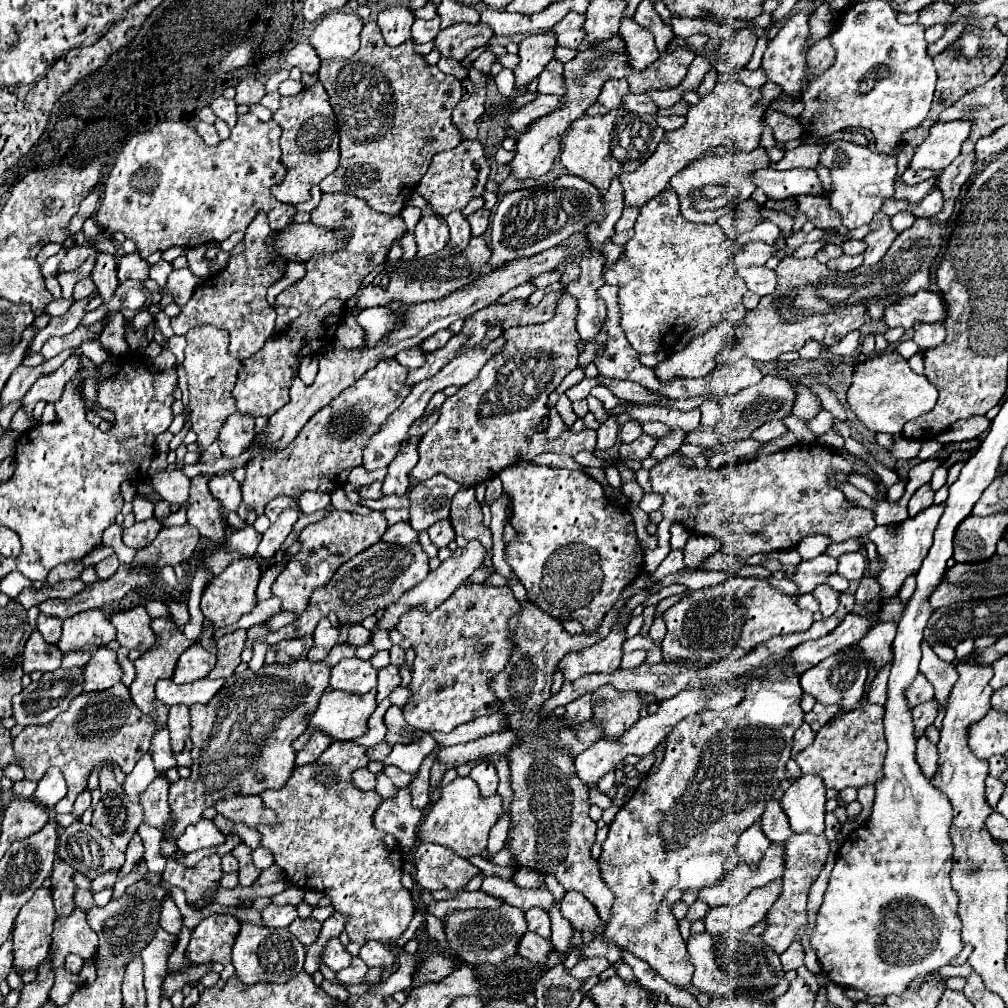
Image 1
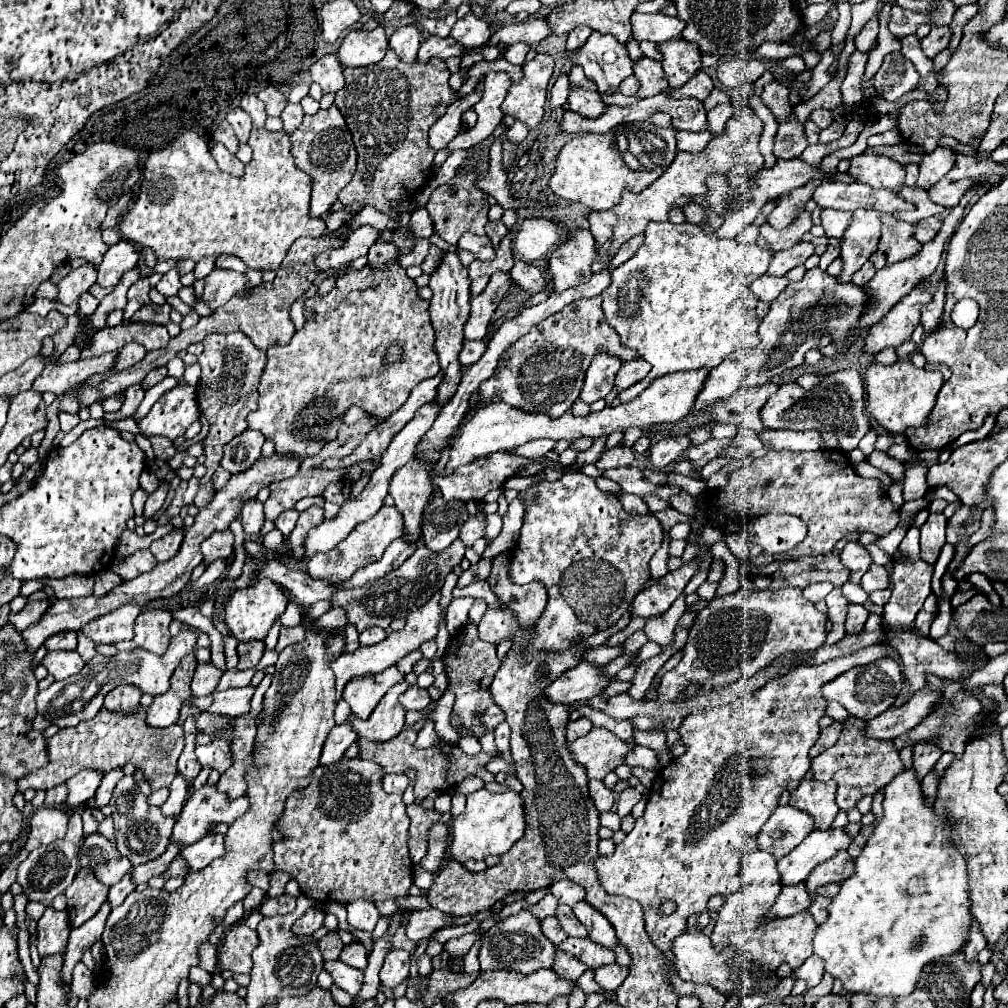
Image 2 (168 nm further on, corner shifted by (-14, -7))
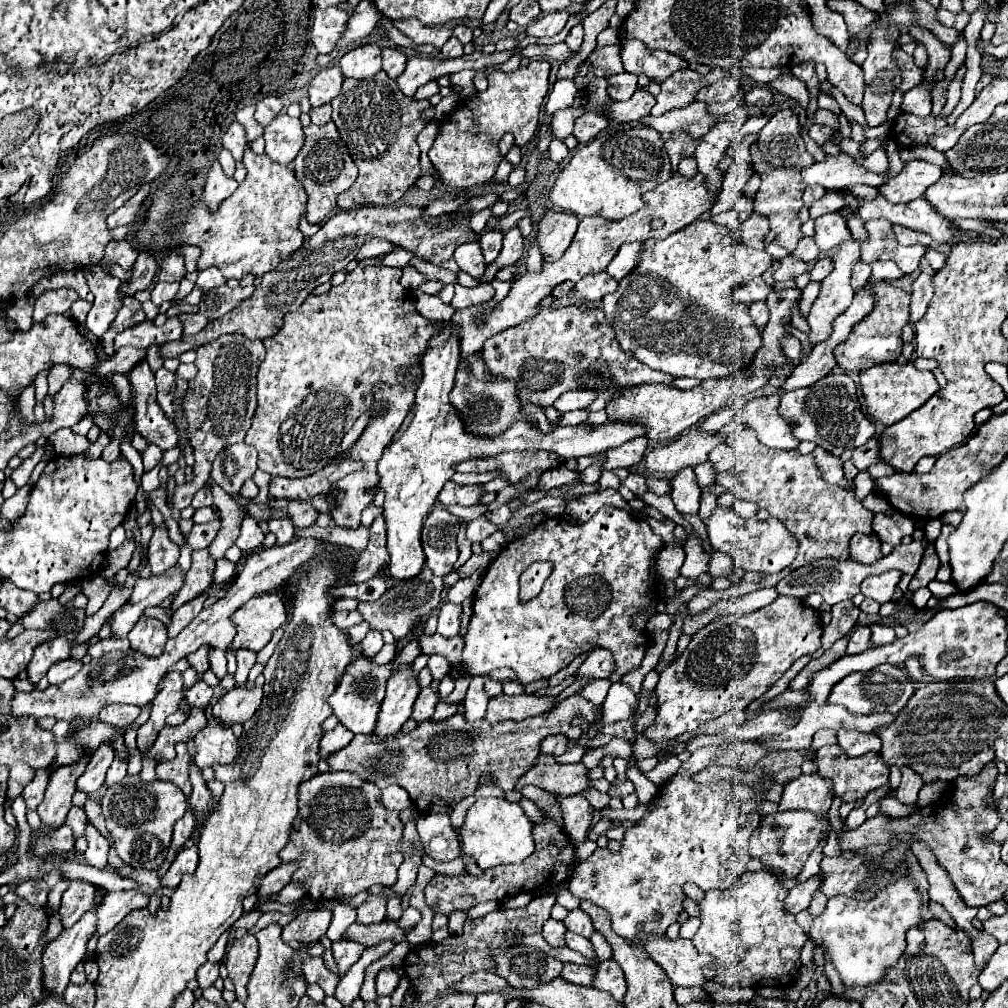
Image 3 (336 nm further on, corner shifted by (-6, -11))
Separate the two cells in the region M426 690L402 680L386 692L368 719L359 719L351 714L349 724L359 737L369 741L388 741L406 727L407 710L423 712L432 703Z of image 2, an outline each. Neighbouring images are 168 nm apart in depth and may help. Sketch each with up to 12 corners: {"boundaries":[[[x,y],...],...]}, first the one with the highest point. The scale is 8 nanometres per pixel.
{"boundaries":[[[393,685],[368,719],[351,714],[357,735],[388,741],[406,727],[399,698],[411,686]],[[414,684],[399,701],[407,710],[423,712],[432,703],[427,689]]]}

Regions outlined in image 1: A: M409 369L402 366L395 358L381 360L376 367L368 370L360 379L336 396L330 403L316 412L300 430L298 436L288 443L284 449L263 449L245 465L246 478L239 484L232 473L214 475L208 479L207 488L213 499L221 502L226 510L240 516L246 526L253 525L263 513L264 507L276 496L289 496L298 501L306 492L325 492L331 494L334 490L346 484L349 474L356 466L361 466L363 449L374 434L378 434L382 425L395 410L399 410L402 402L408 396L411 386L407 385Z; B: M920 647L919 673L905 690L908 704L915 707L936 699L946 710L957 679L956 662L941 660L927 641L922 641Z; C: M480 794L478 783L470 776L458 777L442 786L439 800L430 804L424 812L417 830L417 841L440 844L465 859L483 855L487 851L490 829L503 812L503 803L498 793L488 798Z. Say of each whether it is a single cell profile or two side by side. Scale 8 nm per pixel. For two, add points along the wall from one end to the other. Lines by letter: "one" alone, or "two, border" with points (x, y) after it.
A: two, border (241, 484), (240, 501), (235, 511)
B: two, border (919, 673), (933, 686), (935, 698)
C: one

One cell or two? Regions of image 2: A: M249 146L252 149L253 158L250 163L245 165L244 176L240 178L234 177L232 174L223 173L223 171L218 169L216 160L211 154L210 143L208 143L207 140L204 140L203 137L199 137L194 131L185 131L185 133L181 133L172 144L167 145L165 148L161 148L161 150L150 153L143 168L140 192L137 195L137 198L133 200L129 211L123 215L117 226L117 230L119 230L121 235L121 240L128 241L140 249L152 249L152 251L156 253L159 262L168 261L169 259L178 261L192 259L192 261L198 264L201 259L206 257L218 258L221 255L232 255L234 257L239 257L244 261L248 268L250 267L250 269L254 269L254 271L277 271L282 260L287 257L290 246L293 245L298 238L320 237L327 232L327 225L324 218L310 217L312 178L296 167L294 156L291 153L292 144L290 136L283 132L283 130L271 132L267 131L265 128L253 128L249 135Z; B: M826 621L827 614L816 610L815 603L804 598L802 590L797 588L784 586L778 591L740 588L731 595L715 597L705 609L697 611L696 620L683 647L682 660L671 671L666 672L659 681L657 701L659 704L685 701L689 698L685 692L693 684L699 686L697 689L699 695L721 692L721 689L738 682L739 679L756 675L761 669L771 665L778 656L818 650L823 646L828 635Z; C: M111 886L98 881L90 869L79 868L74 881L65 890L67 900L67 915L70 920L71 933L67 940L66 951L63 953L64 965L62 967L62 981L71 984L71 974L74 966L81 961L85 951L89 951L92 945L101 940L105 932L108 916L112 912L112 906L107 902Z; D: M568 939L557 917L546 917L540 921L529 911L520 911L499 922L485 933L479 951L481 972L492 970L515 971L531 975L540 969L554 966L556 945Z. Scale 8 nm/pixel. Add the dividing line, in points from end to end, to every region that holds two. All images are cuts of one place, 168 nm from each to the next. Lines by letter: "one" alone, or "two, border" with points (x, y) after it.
A: one
B: one
C: two, border (106, 902), (82, 924), (71, 928)
D: two, border (541, 921), (540, 927), (543, 934), (555, 945)

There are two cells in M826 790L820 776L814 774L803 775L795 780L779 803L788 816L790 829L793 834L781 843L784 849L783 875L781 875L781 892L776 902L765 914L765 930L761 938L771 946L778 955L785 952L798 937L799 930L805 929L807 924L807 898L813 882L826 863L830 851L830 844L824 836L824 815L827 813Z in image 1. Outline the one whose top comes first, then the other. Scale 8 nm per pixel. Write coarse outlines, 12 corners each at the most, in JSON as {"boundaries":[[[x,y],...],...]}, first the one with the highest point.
{"boundaries":[[[800,776],[779,803],[793,833],[824,834],[826,790]],[[824,835],[785,842],[781,892],[761,938],[778,955],[807,924],[807,898],[826,863]]]}

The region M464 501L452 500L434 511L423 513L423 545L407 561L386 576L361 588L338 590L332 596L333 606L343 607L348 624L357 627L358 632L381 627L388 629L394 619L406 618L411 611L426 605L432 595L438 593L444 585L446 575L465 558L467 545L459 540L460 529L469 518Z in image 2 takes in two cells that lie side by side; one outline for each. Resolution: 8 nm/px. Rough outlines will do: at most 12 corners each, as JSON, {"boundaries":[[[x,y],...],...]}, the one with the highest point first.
{"boundaries":[[[464,501],[423,513],[427,549],[441,552],[459,539],[469,518]],[[459,539],[420,545],[399,569],[338,590],[358,632],[388,629],[442,589],[465,558]]]}

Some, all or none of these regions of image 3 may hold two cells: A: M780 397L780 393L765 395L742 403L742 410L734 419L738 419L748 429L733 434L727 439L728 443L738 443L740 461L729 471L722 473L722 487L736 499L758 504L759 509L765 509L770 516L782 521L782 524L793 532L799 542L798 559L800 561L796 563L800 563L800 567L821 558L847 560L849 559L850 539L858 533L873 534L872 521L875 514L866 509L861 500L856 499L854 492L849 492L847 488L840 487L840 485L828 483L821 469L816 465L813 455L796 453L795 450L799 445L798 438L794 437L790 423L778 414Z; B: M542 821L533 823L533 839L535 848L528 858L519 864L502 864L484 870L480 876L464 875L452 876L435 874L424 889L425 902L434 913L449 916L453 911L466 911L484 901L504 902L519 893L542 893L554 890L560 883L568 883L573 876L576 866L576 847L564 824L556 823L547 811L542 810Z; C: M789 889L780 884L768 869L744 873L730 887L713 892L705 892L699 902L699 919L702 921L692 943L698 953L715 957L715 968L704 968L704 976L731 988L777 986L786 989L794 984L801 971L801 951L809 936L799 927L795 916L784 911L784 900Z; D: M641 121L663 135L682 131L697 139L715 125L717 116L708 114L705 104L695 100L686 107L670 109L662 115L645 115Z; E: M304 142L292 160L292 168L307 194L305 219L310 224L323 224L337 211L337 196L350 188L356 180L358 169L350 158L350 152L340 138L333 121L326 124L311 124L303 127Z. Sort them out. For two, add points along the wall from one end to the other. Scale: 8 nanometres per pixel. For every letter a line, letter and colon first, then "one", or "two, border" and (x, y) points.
A: two, border (748, 429), (750, 428), (755, 436), (767, 447), (794, 450)
B: one
C: one
D: one
E: one

